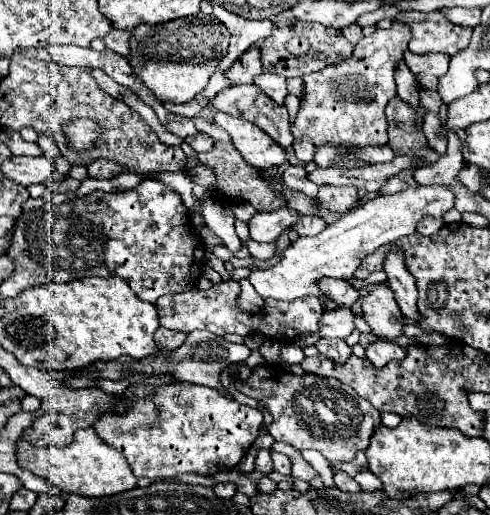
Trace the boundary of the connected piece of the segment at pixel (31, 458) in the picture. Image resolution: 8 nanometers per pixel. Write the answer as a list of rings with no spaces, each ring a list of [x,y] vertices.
[[[93,428],[79,430],[75,434],[73,446],[67,446],[65,450],[55,448],[37,448],[37,446],[25,446],[25,442],[17,442],[17,462],[21,468],[31,470],[33,474],[45,478],[55,488],[67,492],[67,494],[79,494],[85,498],[101,498],[101,496],[113,496],[119,492],[127,492],[137,488],[137,478],[133,476],[127,460],[113,448],[107,446]]]

